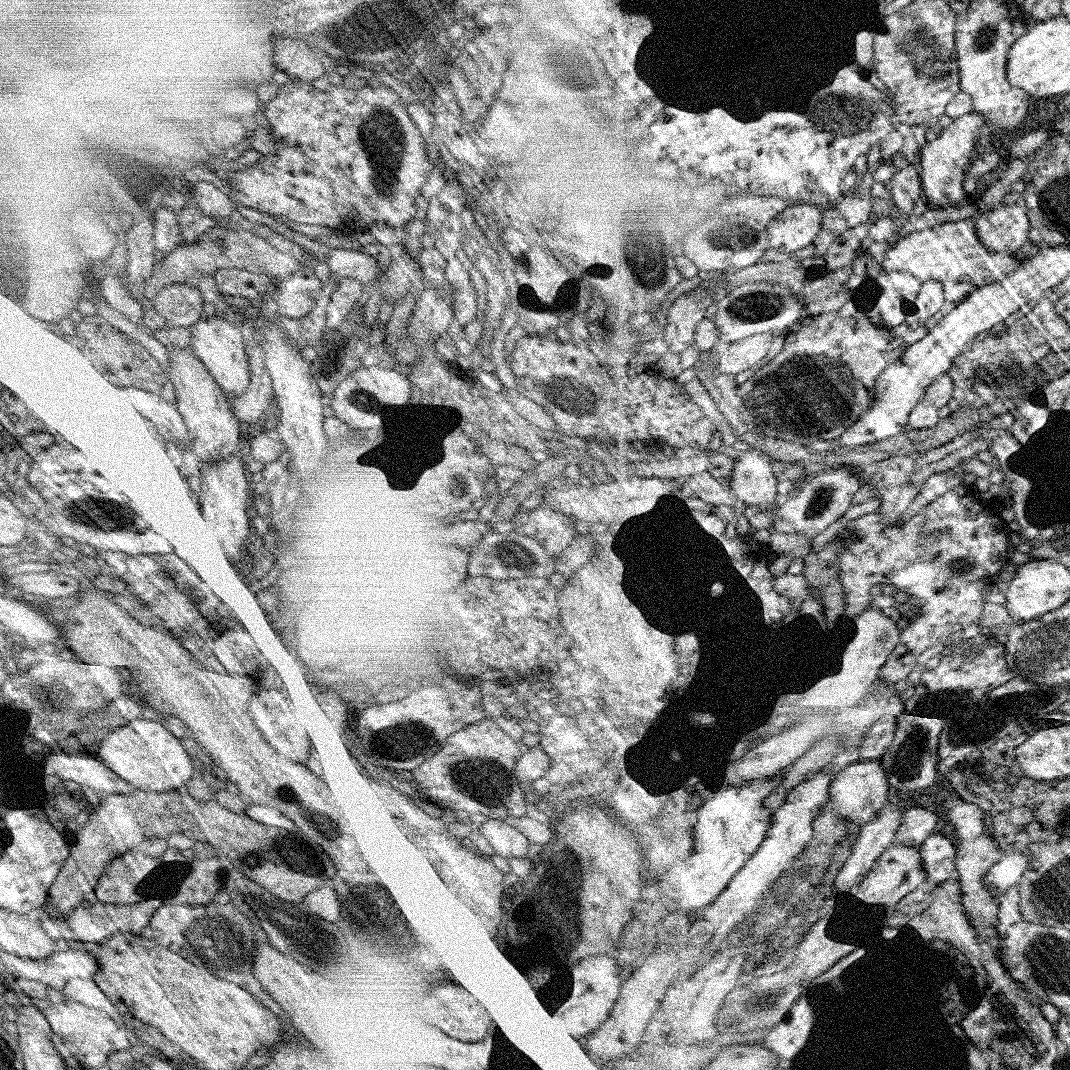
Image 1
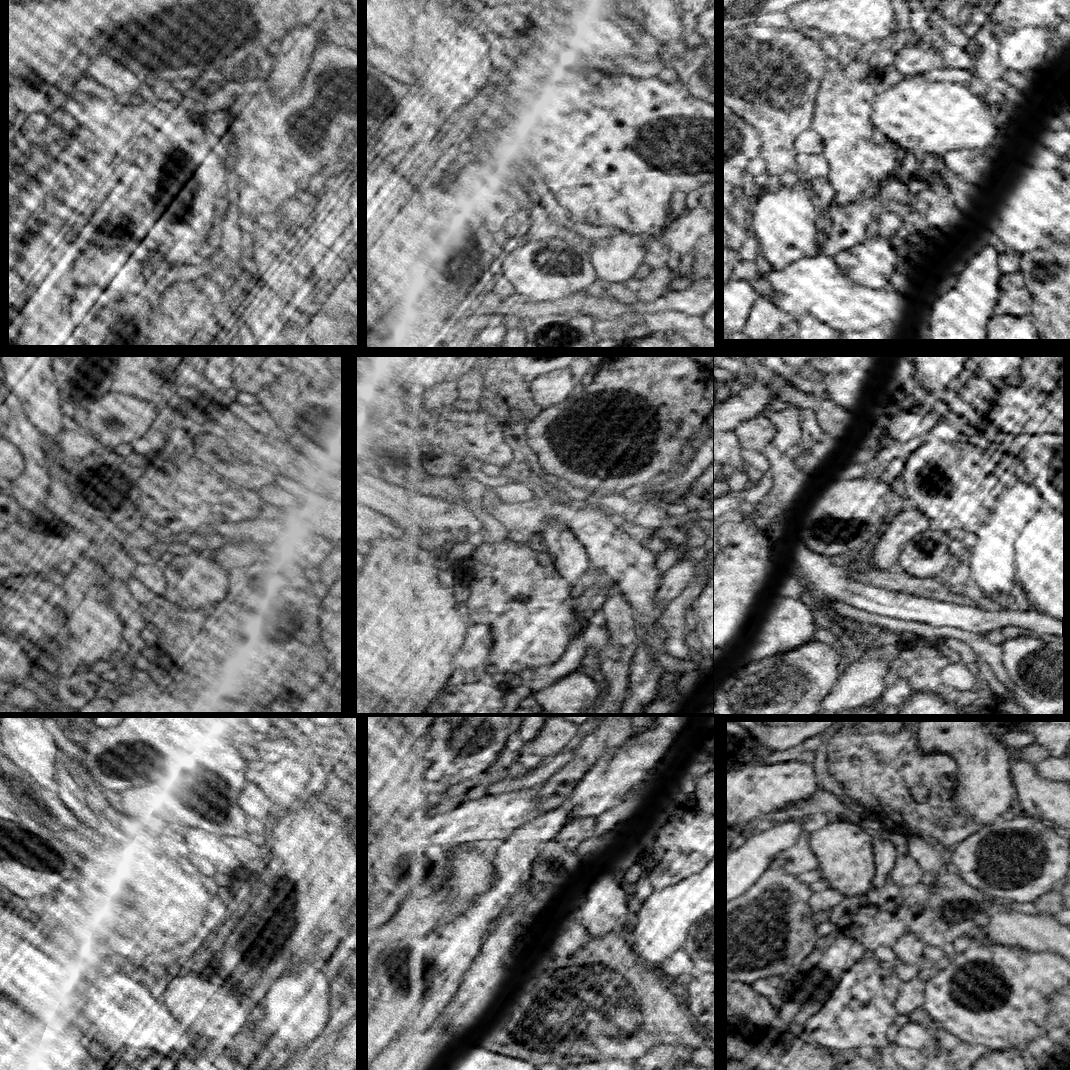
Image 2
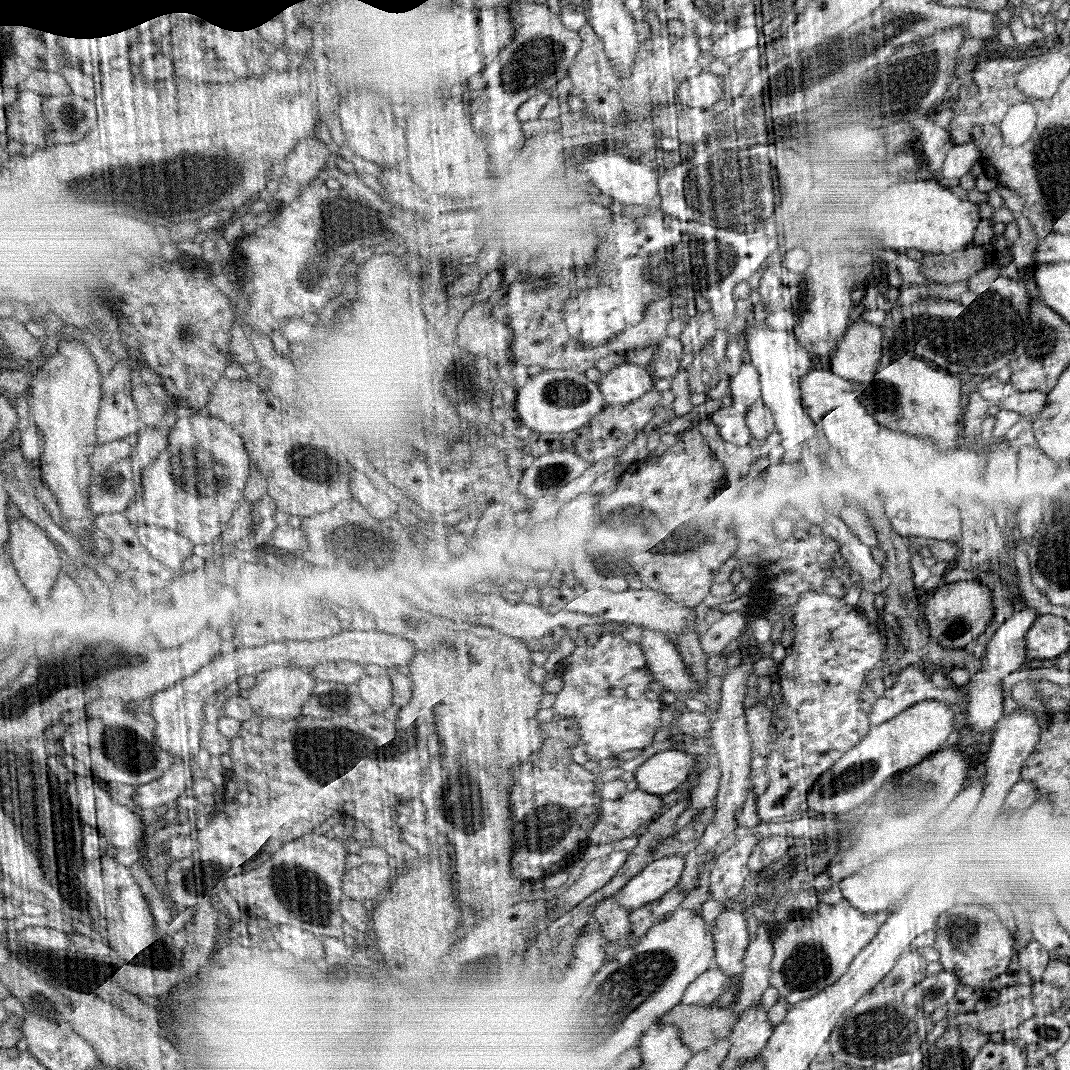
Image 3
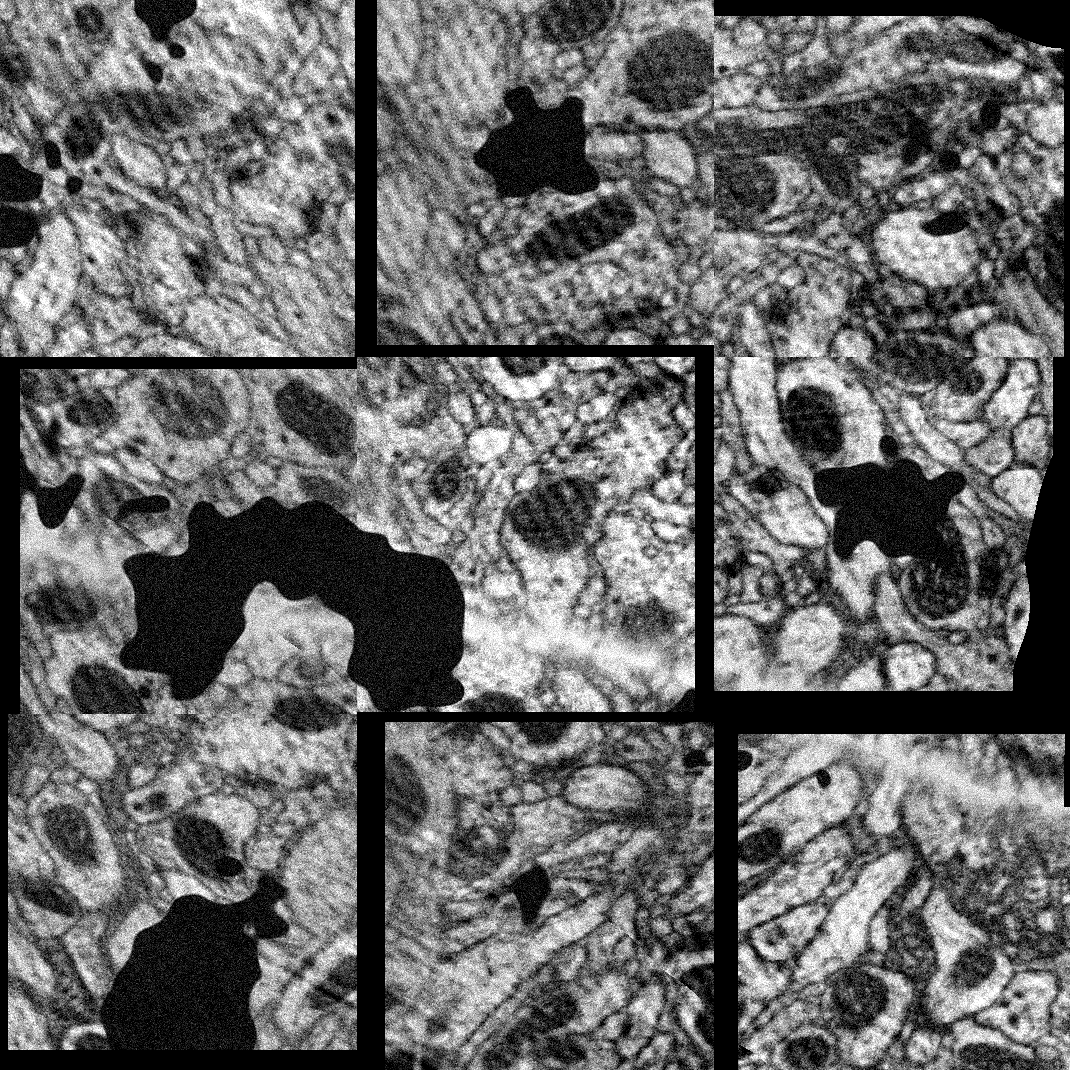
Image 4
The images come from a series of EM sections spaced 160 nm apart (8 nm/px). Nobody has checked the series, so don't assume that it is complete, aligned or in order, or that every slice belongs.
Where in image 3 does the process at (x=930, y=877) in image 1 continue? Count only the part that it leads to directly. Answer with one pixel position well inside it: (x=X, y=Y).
(x=748, y=1039)

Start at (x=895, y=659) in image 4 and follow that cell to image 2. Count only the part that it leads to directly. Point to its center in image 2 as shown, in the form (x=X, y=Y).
(x=927, y=558)

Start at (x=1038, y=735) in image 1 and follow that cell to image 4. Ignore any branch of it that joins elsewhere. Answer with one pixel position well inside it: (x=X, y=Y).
(x=786, y=938)

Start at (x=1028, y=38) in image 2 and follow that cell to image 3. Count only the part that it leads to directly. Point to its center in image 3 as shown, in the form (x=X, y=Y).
(x=962, y=158)

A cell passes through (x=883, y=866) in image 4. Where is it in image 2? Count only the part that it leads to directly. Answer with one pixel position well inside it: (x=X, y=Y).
(x=663, y=927)

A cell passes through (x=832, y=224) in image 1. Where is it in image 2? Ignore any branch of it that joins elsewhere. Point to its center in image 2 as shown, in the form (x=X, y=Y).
(x=688, y=229)

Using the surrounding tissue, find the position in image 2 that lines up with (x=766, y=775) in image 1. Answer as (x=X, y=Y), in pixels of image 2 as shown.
(x=511, y=819)

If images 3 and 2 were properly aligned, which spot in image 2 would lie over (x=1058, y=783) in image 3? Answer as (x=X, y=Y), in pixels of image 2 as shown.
(x=925, y=706)

